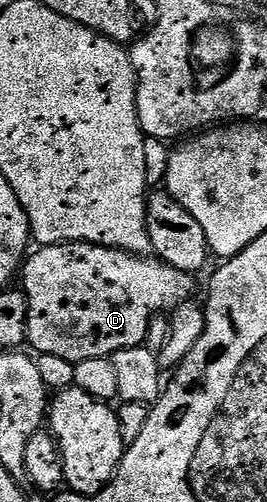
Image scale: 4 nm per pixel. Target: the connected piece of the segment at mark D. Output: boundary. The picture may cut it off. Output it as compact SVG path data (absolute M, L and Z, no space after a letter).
M57 243L51 247L38 247L35 252L35 255L33 252L29 256L28 262L24 267L24 276L26 275L24 294L30 304L26 338L29 346L34 346L39 356L52 354L55 357L62 357L65 361L75 364L80 361L88 361L92 357L104 357L108 359L113 357L117 351L123 351L129 347L143 346L147 335L152 330L152 324L155 322L155 320L153 321L154 311L174 311L181 303L188 302L190 294L194 291L194 281L196 281L194 275L184 273L180 269L174 269L154 257L132 255L128 251L117 251L111 247L101 247L100 245L92 245L91 243Z

